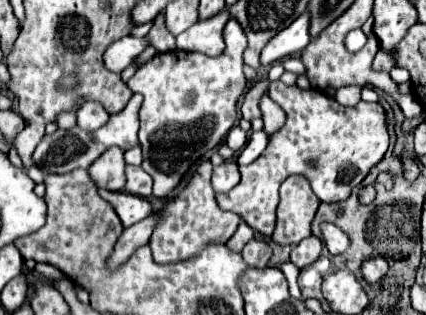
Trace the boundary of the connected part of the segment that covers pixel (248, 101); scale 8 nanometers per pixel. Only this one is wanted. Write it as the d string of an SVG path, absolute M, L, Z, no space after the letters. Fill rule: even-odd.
M258 81L254 87L250 87L250 91L246 93L244 103L242 103L242 107L240 107L244 119L252 121L252 119L256 119L256 117L262 117L260 99L262 99L262 95L266 95L266 91L268 91L268 81Z

